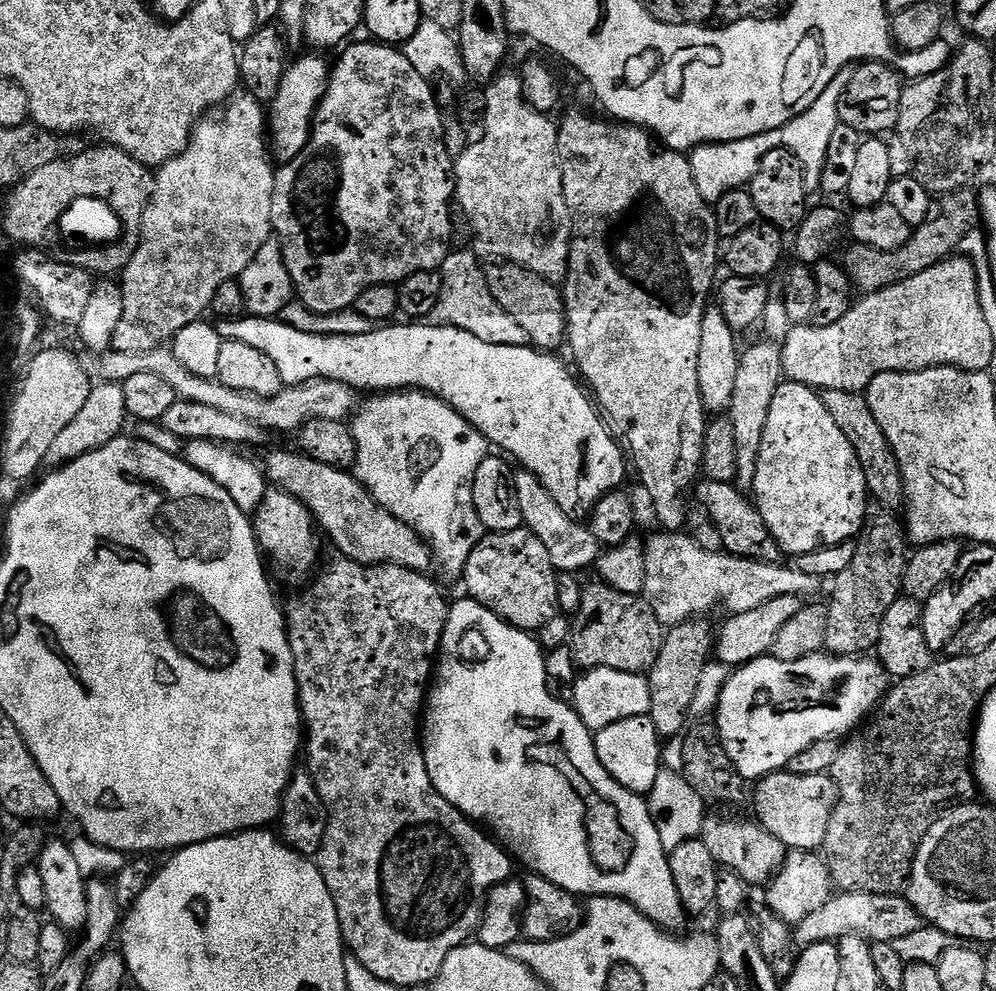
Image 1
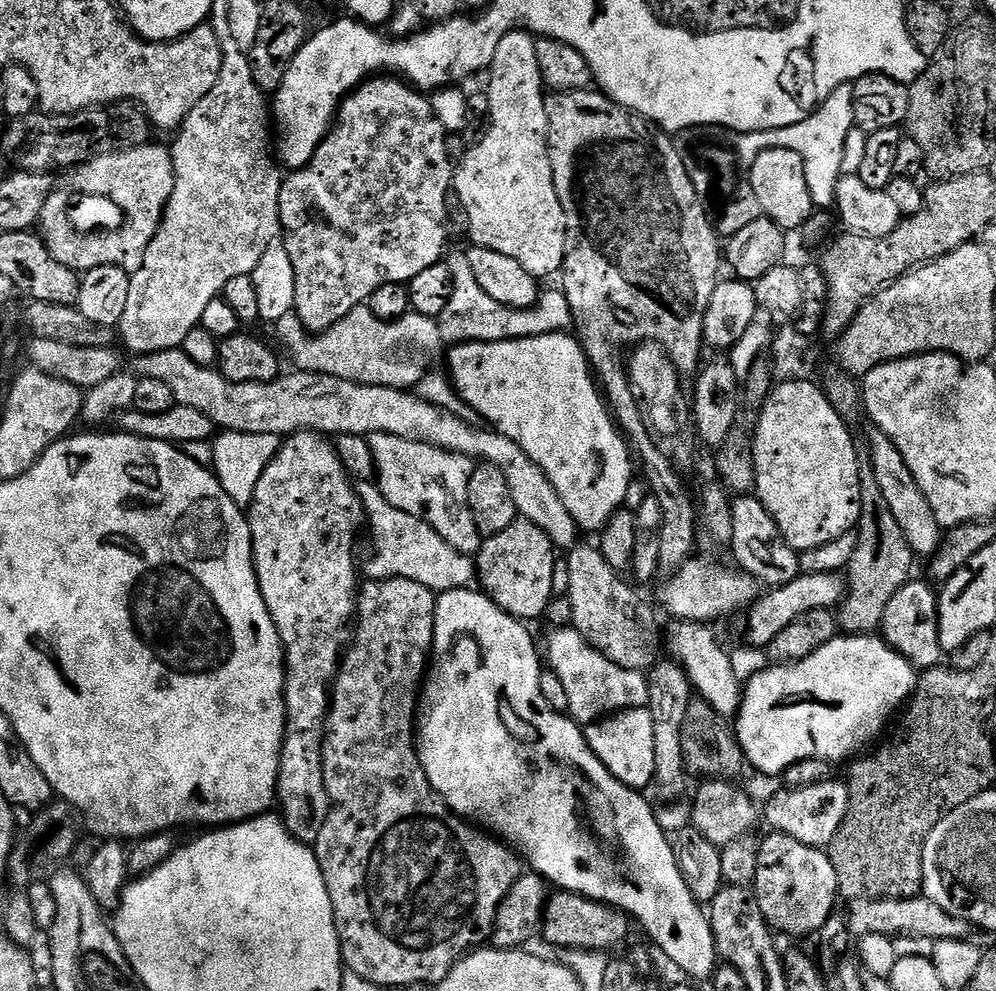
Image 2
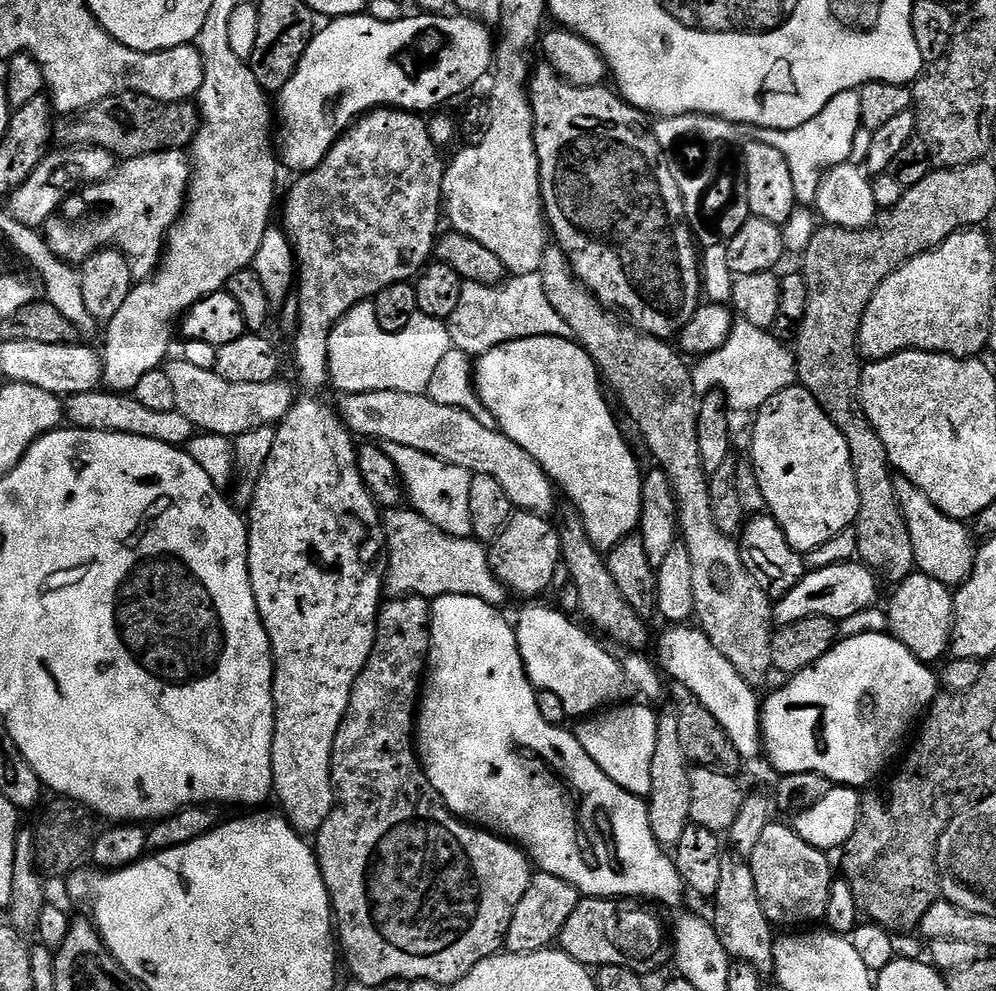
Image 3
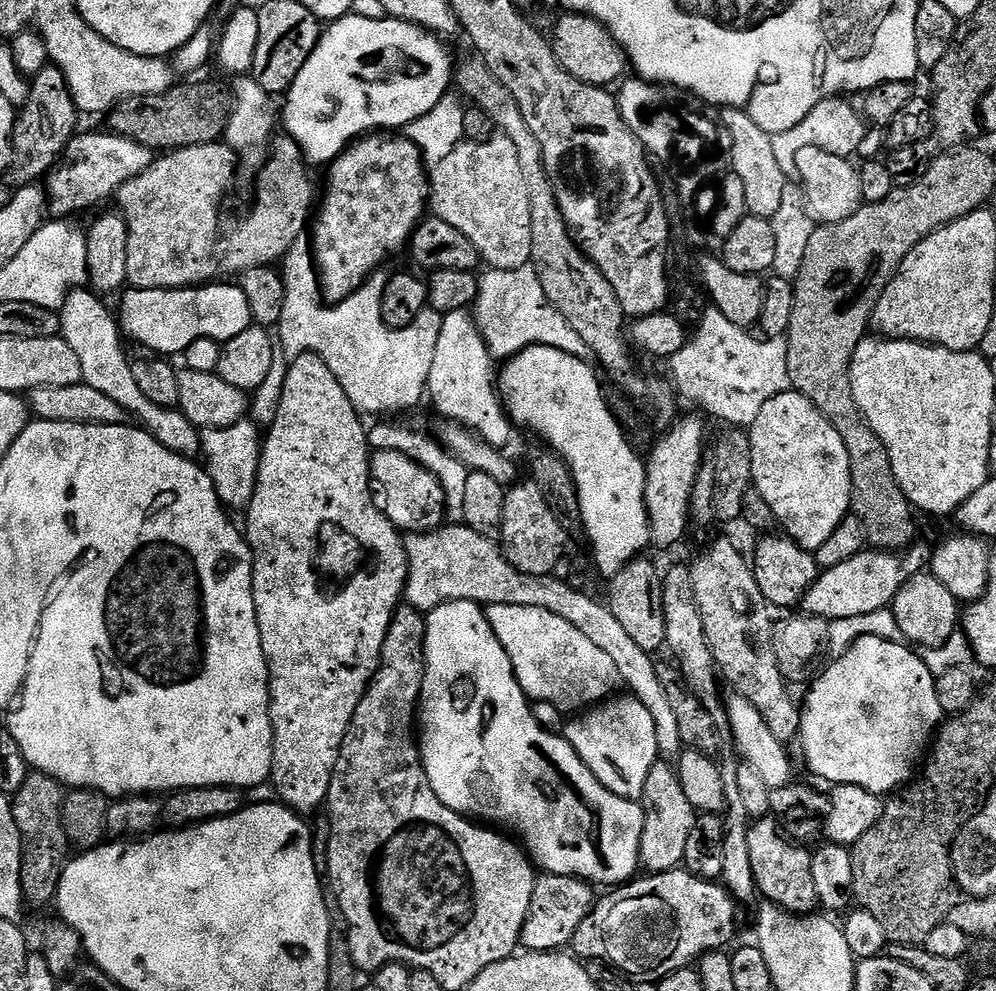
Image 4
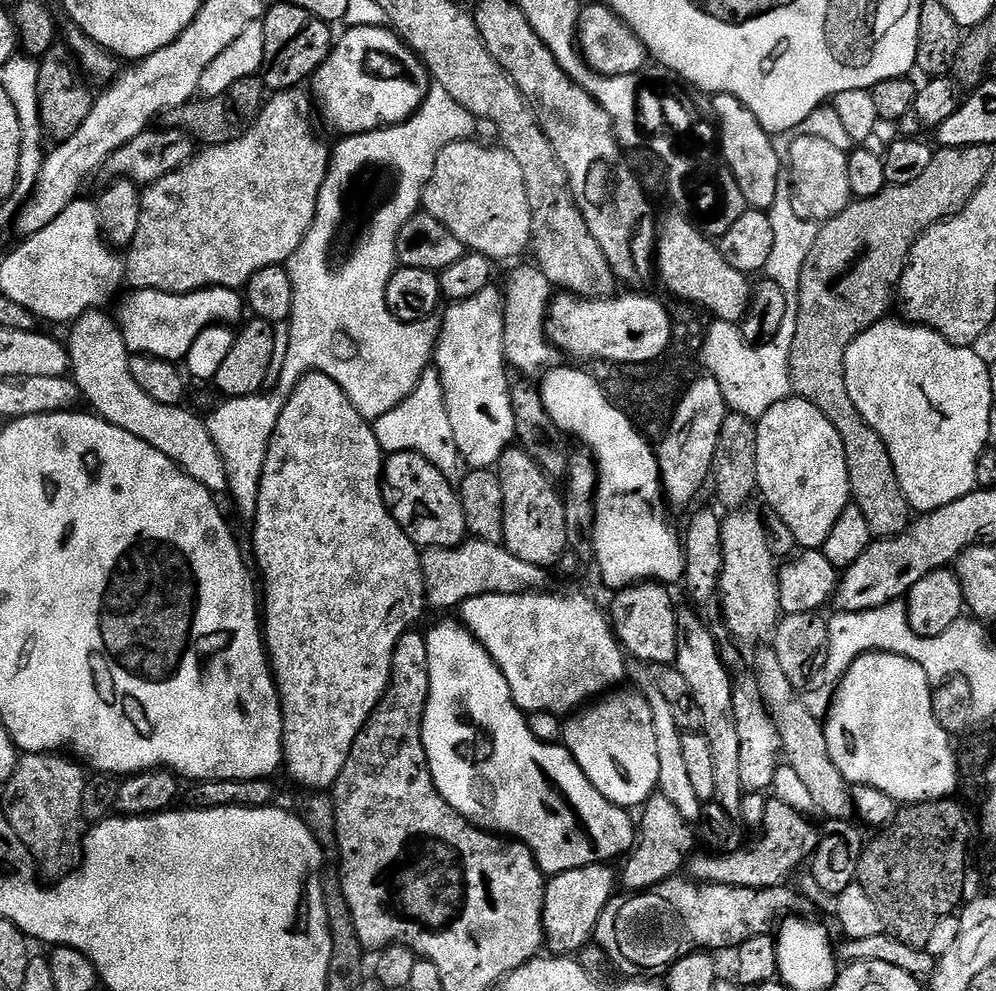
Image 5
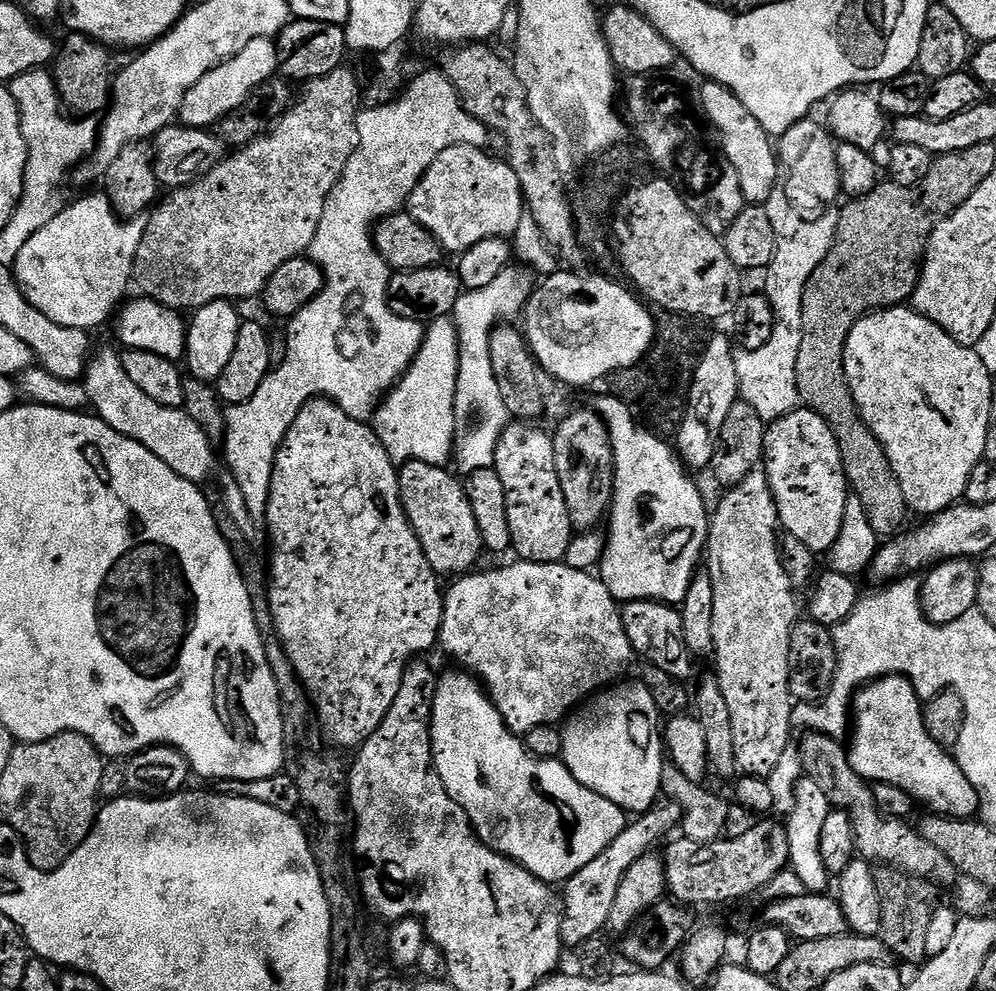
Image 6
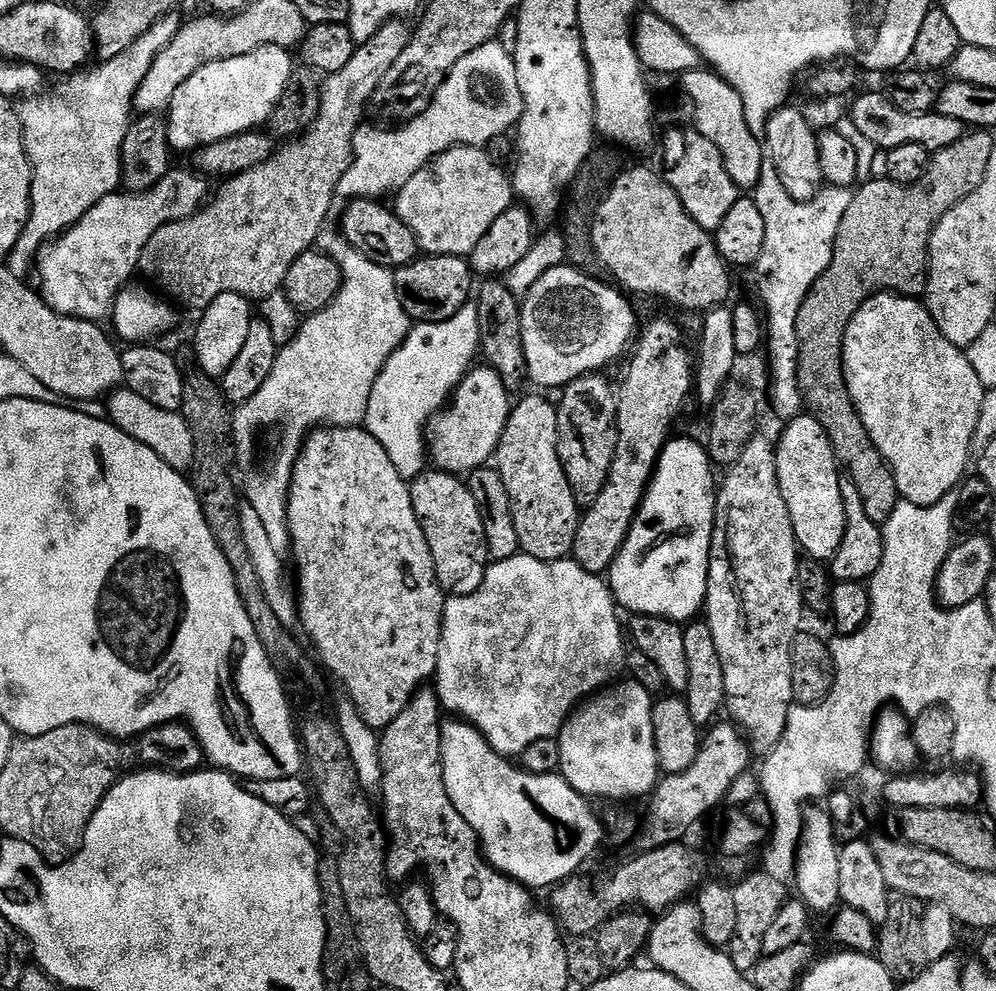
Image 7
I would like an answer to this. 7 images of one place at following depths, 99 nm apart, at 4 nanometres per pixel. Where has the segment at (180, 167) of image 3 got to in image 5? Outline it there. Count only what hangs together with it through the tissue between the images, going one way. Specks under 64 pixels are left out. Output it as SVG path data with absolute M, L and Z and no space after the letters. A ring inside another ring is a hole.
M303 87L299 88L283 88L281 92L272 92L270 99L260 109L260 116L257 118L255 125L244 133L242 138L238 138L229 144L214 144L205 147L203 151L192 157L192 161L186 166L179 168L174 174L166 174L166 178L162 178L158 182L147 185L143 189L141 198L141 226L128 250L128 259L125 261L125 279L127 283L132 284L132 288L140 291L142 289L158 290L159 292L197 292L200 288L234 288L243 289L250 282L250 278L254 278L254 274L258 274L258 270L266 270L266 266L274 266L275 264L283 265L294 254L294 250L298 250L298 246L302 246L302 238L306 238L306 234L310 230L310 226L314 222L314 214L318 206L318 194L322 190L322 182L328 173L328 157L330 155L329 145L324 145L322 141L316 137L316 124L312 121L312 110L314 114L314 100L307 91L304 93Z

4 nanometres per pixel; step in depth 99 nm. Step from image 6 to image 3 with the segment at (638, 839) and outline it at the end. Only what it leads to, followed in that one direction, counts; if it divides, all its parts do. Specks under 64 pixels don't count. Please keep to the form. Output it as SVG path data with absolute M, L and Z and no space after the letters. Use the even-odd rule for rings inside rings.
M533 871L532 880L526 886L526 894L522 894L522 902L518 902L508 933L504 936L504 948L514 954L547 949L551 940L552 943L559 941L562 926L566 926L566 918L574 914L581 899L582 894L570 882L549 872Z

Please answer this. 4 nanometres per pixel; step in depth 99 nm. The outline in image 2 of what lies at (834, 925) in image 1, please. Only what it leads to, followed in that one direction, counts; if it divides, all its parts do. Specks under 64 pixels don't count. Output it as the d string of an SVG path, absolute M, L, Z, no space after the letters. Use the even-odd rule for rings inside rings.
M923 895L909 900L853 900L847 905L846 919L848 931L859 938L866 934L882 934L899 938L930 938L931 940L967 940L973 935L972 925L962 918L954 918L942 910L942 906L934 906L934 902L924 899Z

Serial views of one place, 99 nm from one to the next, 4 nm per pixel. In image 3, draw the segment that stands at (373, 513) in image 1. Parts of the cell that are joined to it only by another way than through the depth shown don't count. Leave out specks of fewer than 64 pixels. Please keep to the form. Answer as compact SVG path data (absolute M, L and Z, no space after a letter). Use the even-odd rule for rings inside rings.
M397 506L389 508L382 516L382 540L388 543L388 576L383 577L384 589L392 598L401 596L476 596L482 602L504 606L510 599L510 593L492 569L489 549L481 541L467 536L451 536L426 518L422 518L411 507Z

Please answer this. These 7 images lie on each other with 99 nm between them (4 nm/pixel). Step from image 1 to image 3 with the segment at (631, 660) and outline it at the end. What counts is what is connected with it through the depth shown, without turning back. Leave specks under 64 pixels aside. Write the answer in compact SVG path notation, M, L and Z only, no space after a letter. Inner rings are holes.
M565 507L564 517L558 520L560 533L560 558L569 564L570 580L578 586L581 594L579 611L588 615L588 620L597 628L597 633L605 632L612 640L617 640L624 650L644 650L648 644L648 628L644 625L645 617L635 612L622 598L622 590L618 590L618 582L610 578L608 561L605 553L596 547L586 530L584 520L575 508Z

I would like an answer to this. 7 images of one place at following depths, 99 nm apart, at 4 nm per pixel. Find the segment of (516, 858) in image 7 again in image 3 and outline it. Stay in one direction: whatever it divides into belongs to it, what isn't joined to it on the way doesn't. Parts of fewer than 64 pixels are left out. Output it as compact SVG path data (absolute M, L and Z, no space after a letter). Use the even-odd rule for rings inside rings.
M437 596L431 601L432 606L432 633L430 634L430 646L428 647L428 663L426 665L426 679L422 684L422 695L418 701L418 719L414 724L414 740L418 745L418 755L420 763L424 765L425 772L428 773L428 781L432 783L432 788L436 791L436 795L444 802L445 808L452 813L453 816L463 818L465 821L471 822L476 826L483 826L485 829L491 830L493 833L499 834L501 837L507 838L509 841L515 842L530 857L531 863L535 865L541 872L549 872L558 878L562 878L566 882L570 882L581 894L588 898L639 898L644 902L652 902L648 900L657 900L660 904L676 904L680 900L680 895L685 895L686 889L684 881L681 880L678 870L676 869L676 861L671 855L668 856L665 849L656 841L654 830L650 826L650 814L648 813L647 803L641 797L635 796L633 792L628 792L622 786L618 786L604 773L594 762L594 758L590 758L590 754L586 754L586 750L580 743L576 741L575 735L571 731L567 732L567 727L557 726L546 722L542 718L542 713L538 710L538 702L536 701L537 689L533 688L532 683L528 680L528 675L524 673L524 663L520 657L518 650L518 642L516 641L516 629L503 616L501 609L495 604L487 604L482 602L476 596Z

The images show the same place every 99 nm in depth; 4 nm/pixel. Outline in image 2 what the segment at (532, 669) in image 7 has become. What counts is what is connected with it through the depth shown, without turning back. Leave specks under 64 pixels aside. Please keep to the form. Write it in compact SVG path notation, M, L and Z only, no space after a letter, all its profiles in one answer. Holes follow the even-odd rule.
M573 627L557 628L548 633L546 664L566 689L568 712L577 724L587 726L611 716L613 712L625 712L628 708L647 705L648 677L645 673L626 670L610 662L610 658L591 648Z

